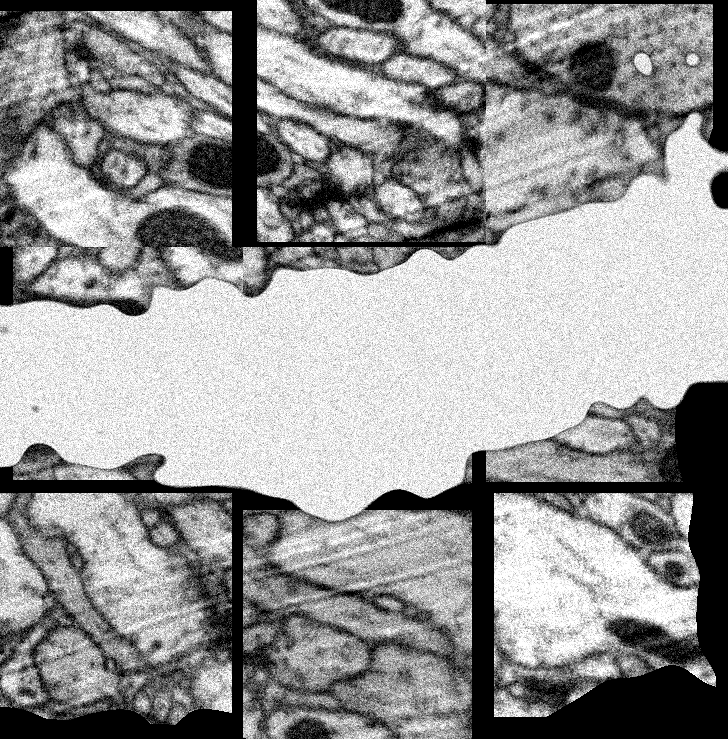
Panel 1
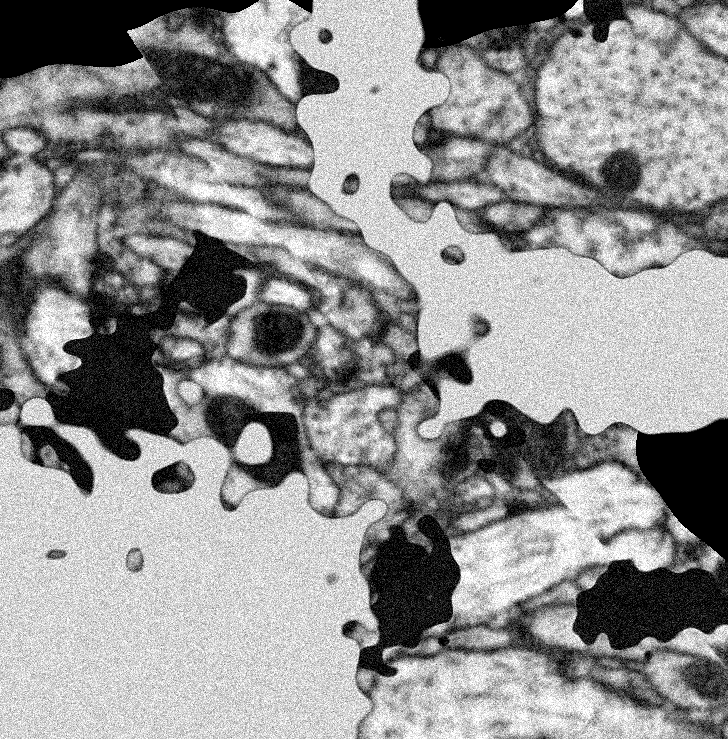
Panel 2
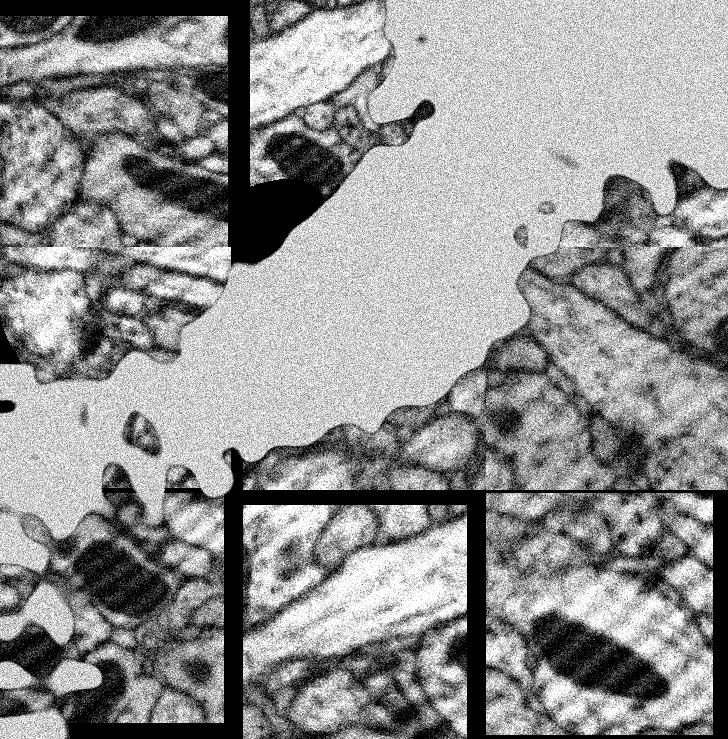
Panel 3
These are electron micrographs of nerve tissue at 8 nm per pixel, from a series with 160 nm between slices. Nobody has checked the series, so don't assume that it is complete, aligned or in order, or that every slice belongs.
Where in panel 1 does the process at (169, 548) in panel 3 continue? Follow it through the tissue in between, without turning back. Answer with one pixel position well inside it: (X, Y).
(400, 68)

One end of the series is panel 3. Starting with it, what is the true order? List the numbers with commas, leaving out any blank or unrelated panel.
3, 1, 2

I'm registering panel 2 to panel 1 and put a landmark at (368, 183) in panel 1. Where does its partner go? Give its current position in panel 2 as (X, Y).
(388, 316)

